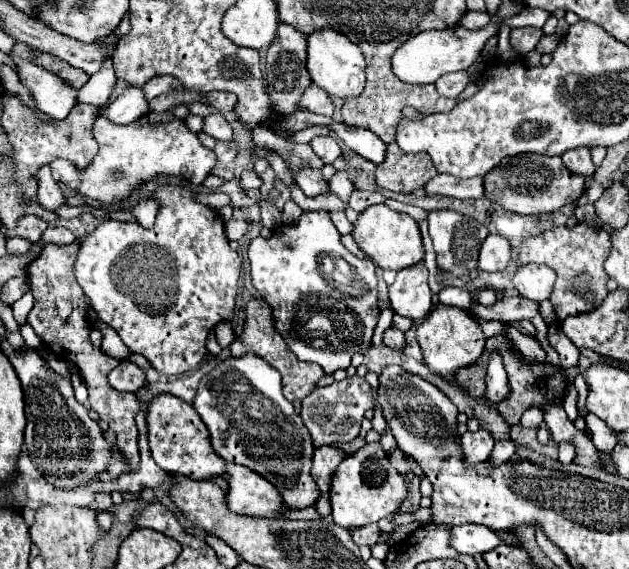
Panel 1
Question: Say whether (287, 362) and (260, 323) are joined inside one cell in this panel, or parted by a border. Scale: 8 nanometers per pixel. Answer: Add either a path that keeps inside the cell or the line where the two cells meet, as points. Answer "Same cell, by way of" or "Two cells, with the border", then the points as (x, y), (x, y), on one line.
Same cell, by way of (266, 339), (266, 330)

